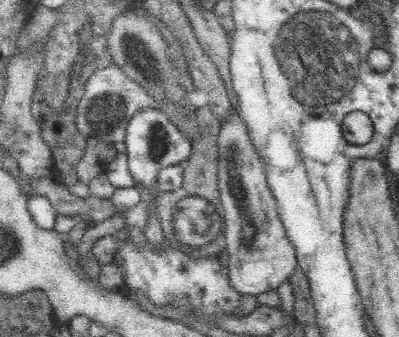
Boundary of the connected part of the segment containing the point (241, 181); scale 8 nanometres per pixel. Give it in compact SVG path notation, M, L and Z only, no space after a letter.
M231 107L226 121L218 134L218 187L223 205L223 231L228 252L228 271L230 284L241 295L253 297L276 290L295 272L298 266L296 250L286 235L285 227L278 215L276 198L273 196L265 178L264 162L253 148L247 133L247 125L239 117L238 109Z

